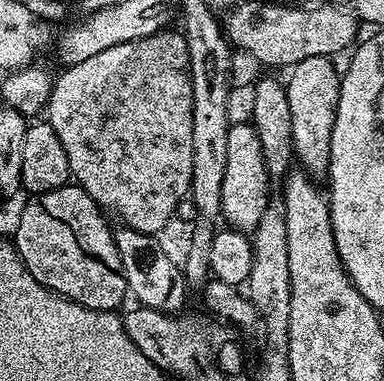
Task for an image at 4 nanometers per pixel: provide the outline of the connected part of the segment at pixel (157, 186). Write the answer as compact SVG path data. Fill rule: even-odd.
M166 29L151 37L127 41L123 45L111 45L111 49L103 49L103 53L95 53L95 57L87 57L87 61L79 61L79 65L68 65L64 70L61 76L53 79L53 88L47 104L47 121L51 129L55 129L59 142L67 153L70 176L75 180L76 186L83 188L97 202L98 207L110 216L118 215L124 226L148 235L161 233L172 221L181 198L184 200L188 196L191 185L191 77L184 34L177 29Z

